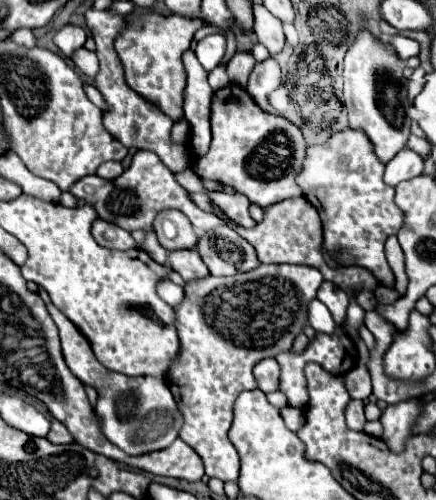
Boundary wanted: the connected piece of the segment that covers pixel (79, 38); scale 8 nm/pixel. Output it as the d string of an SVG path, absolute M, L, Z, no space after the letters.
M67 24L65 28L61 28L61 30L55 34L55 44L59 46L59 50L61 50L67 58L71 58L71 56L75 54L75 50L83 48L85 40L87 40L85 30L79 28L79 26L71 26L71 24Z

